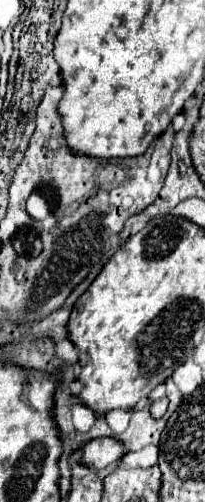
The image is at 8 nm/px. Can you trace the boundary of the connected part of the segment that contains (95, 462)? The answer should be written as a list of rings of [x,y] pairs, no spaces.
[[[100,437],[100,439],[92,439],[84,445],[84,455],[82,455],[82,463],[94,469],[104,469],[112,463],[120,463],[124,457],[126,449],[124,443],[114,439],[114,437]]]

